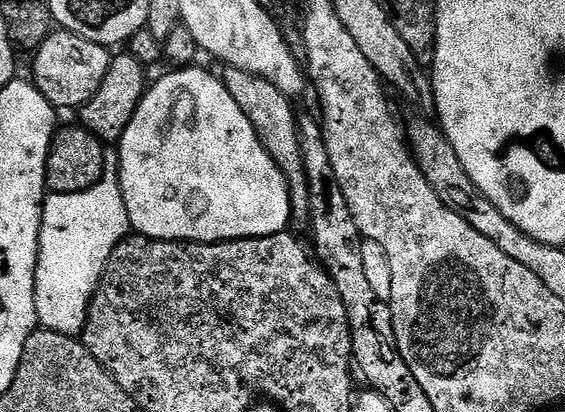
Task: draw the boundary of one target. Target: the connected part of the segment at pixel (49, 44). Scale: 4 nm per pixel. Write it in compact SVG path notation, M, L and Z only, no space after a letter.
M56 30L51 36L45 36L42 46L36 49L30 79L53 108L79 110L98 94L98 86L102 86L102 78L106 78L112 58L113 53L105 45L90 42L73 32Z

